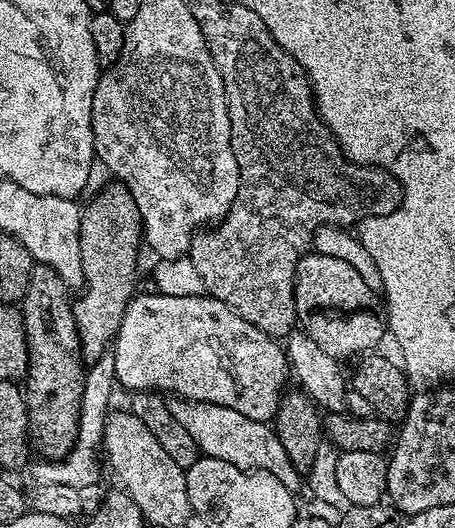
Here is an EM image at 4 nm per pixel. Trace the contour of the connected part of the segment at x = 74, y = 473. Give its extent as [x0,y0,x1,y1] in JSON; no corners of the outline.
[34,350,116,491]

